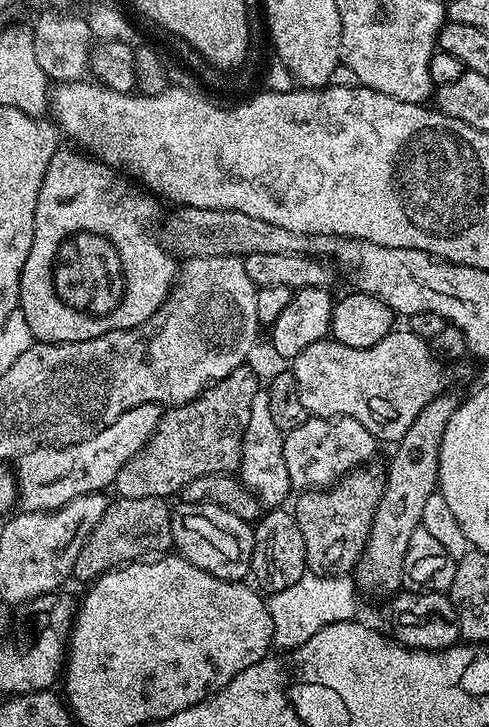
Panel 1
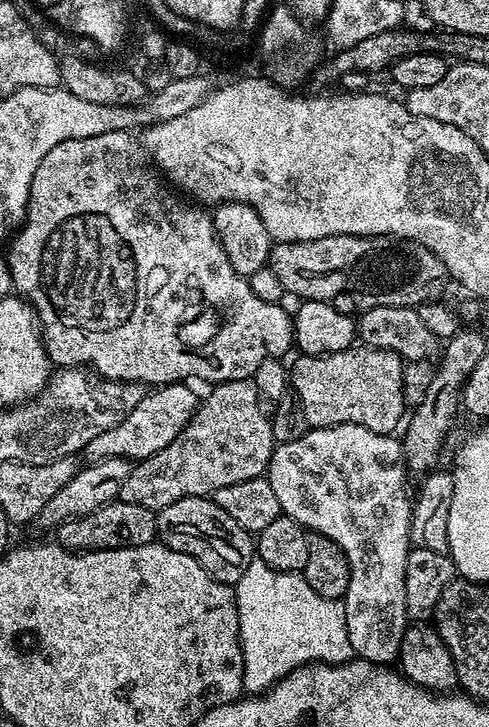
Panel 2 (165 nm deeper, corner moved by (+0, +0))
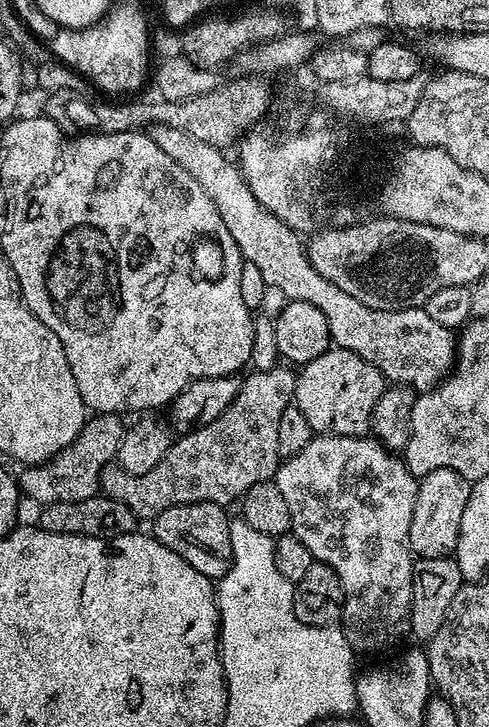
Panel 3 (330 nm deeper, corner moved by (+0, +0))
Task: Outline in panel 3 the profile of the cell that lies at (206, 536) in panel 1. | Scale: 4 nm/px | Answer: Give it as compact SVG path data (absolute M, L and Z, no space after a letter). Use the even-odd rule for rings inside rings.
M179 504L170 506L170 510L162 510L151 521L151 535L155 536L162 546L174 550L194 570L206 574L209 578L219 578L224 571L232 565L232 547L230 546L230 516L227 516L225 509L219 504Z

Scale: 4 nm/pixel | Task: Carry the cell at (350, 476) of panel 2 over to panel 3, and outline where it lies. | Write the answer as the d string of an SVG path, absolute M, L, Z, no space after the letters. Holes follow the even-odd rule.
M327 434L313 435L310 443L298 454L287 457L276 469L274 483L278 490L282 490L282 498L286 506L290 506L290 518L292 519L291 535L302 538L306 550L310 550L313 561L330 566L342 582L344 591L344 607L342 609L342 627L344 636L350 642L353 653L380 652L391 644L396 644L405 635L409 635L410 614L412 613L412 566L414 557L410 550L410 518L414 514L414 502L416 501L416 485L418 477L410 474L410 470L404 465L403 459L395 451L389 450L375 438L362 436L329 436Z

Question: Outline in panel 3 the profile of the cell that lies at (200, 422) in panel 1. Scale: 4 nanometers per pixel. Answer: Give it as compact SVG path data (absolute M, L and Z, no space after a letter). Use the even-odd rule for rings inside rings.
M288 366L249 373L243 377L234 402L230 402L214 422L200 424L173 439L166 458L162 458L154 470L130 474L115 462L107 464L100 475L100 492L130 506L137 518L154 518L162 514L162 510L179 504L206 502L229 506L248 493L250 486L272 480L282 463L278 454L278 422L282 419L282 410L293 403L297 373Z

